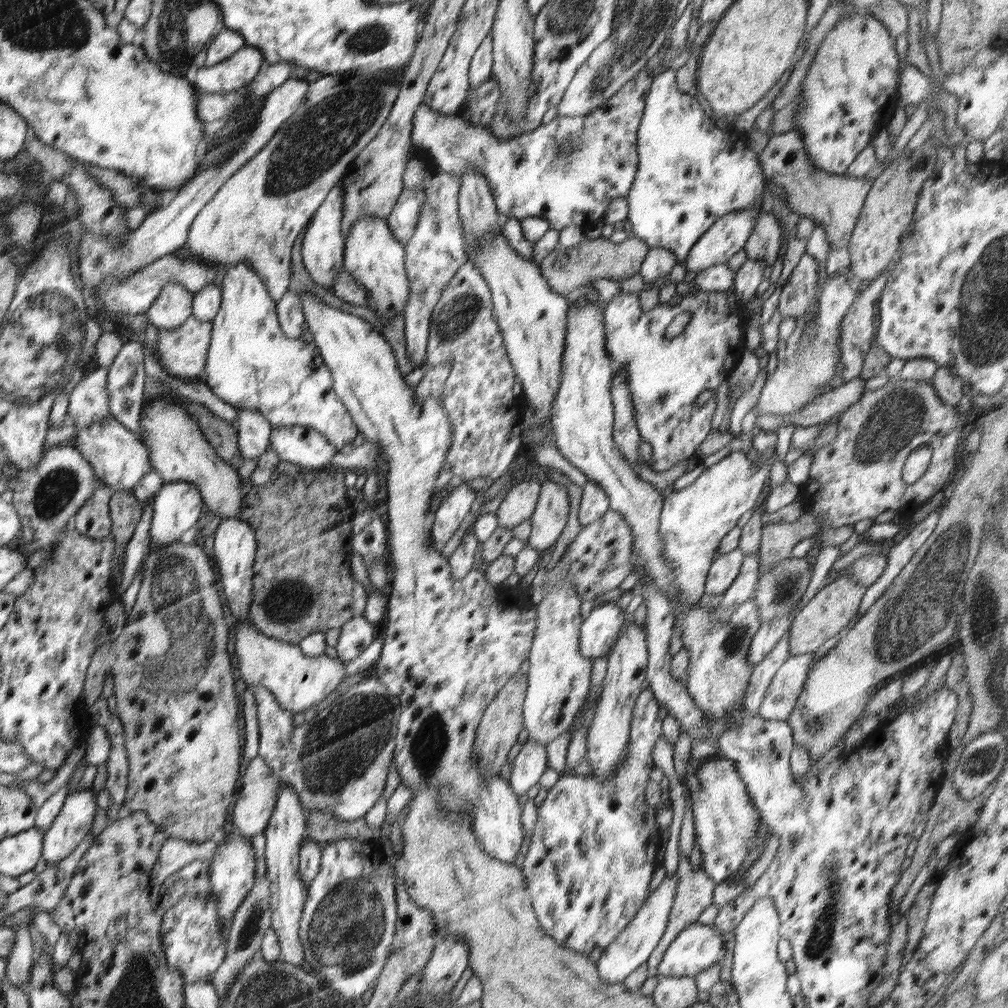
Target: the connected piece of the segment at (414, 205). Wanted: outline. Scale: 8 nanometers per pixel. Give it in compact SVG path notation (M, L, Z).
M424 187L402 191L392 212L387 216L387 227L390 234L402 245L412 238L424 201Z

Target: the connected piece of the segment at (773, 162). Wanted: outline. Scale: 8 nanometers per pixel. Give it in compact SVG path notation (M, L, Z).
M796 130L772 137L759 156L764 179L784 189L787 206L792 212L798 213L800 218L811 218L815 226L823 226L830 247L846 247L850 243L873 180L848 177L846 174L828 175L826 171L816 169L807 158L808 151L804 147L802 135Z

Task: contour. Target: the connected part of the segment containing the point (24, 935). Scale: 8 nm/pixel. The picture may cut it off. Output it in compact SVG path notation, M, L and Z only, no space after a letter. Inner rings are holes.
M18 926L16 930L14 946L5 959L7 962L5 980L16 988L23 988L29 983L36 956L28 927Z

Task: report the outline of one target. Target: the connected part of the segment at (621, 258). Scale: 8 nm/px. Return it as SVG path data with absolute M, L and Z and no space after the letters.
M600 237L597 240L586 240L576 248L556 246L544 259L539 262L541 275L547 280L548 286L563 297L574 288L590 284L599 278L619 280L631 277L639 272L643 260L648 256L649 247L644 241L632 237L621 244L612 244L608 239Z

